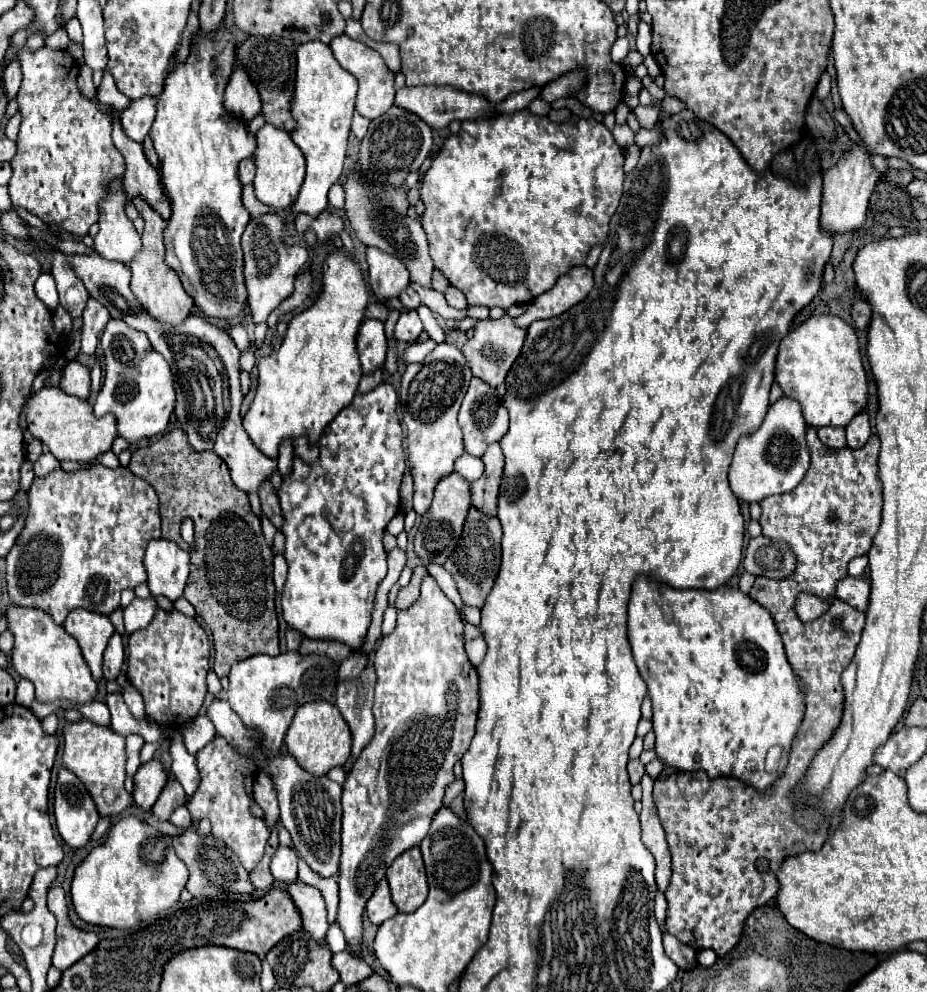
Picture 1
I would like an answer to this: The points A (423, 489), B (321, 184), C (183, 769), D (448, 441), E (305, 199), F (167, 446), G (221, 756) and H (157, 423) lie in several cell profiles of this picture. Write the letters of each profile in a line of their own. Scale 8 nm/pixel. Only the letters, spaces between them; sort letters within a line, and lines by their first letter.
A D
B E
C
F
G
H

